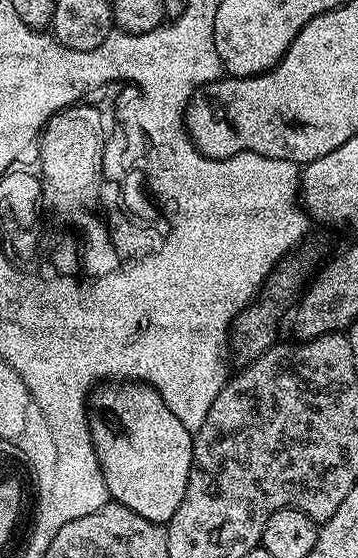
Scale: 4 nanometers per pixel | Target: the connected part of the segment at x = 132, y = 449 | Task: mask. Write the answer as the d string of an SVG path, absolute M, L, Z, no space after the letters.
M107 381L95 387L88 396L86 416L90 426L92 445L96 449L96 457L100 461L100 469L104 473L104 481L108 485L111 500L132 509L132 513L140 513L140 517L148 517L148 521L153 523L163 525L169 523L170 518L176 513L176 509L180 509L180 501L184 501L184 493L188 489L188 473L192 469L192 457L194 456L194 436L192 432L180 421L180 417L176 417L176 413L172 413L172 409L168 409L168 405L164 405L164 399L160 397L157 389L144 383Z

